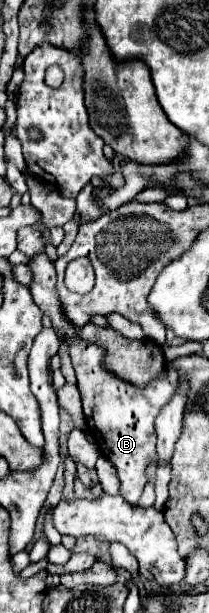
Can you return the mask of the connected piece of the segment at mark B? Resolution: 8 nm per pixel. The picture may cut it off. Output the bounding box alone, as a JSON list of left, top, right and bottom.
[28,254,178,504]

